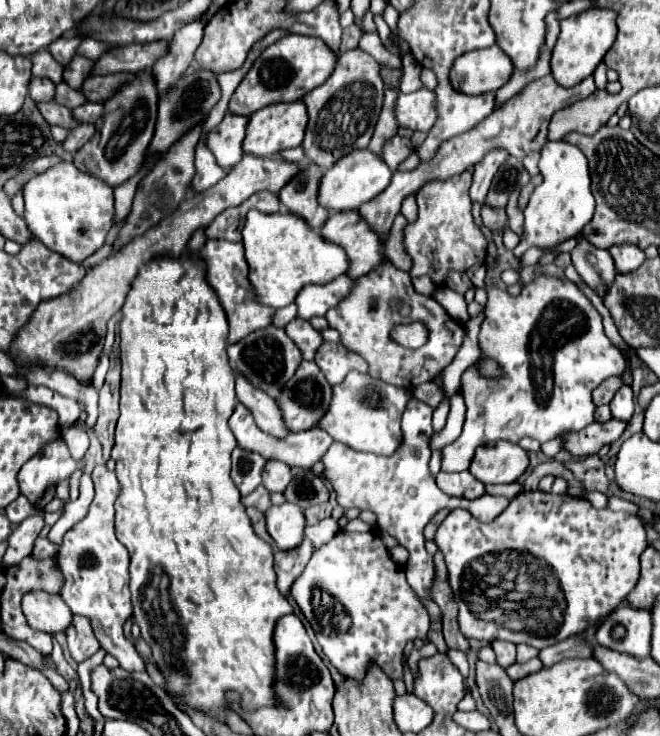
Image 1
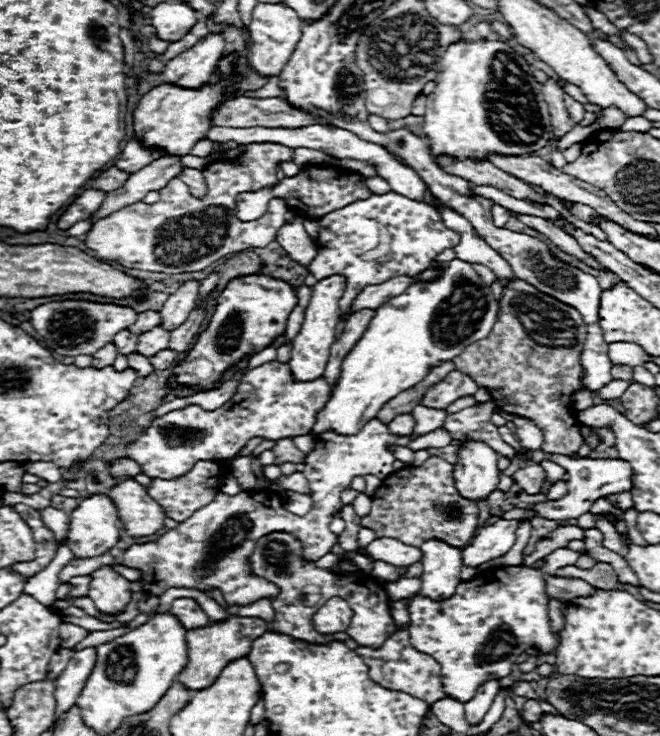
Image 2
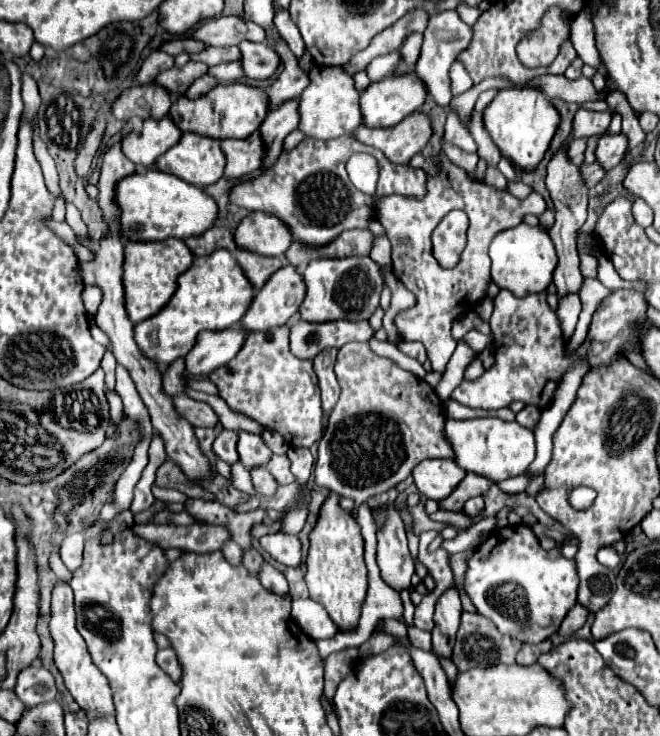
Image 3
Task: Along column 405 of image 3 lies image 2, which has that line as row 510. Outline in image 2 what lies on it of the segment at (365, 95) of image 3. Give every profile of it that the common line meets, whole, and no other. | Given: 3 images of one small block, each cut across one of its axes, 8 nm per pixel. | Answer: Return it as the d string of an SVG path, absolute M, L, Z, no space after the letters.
M92 494L90 498L82 500L74 512L70 512L70 528L68 528L68 542L76 558L92 558L102 556L110 550L120 536L120 516L110 500L108 494Z

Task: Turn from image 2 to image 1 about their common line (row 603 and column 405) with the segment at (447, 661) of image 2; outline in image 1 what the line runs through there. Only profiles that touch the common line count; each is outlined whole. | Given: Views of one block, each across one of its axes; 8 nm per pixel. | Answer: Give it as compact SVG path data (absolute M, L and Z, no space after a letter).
M410 400L404 416L402 416L402 432L404 432L404 442L392 456L376 456L370 452L360 452L352 450L350 446L344 446L340 442L334 442L328 452L322 458L324 464L324 476L332 482L336 494L338 494L338 504L342 508L358 508L358 510L372 510L378 518L378 528L382 532L388 532L398 540L400 546L404 546L410 552L410 558L406 562L406 578L412 590L428 598L426 588L432 584L434 578L434 564L432 556L424 548L424 526L430 522L430 518L442 510L454 510L454 508L464 508L468 510L474 518L482 522L492 522L508 504L510 500L504 496L490 496L484 494L474 500L466 498L454 498L444 494L430 470L428 470L428 460L430 460L430 436L432 436L432 408L420 400Z

